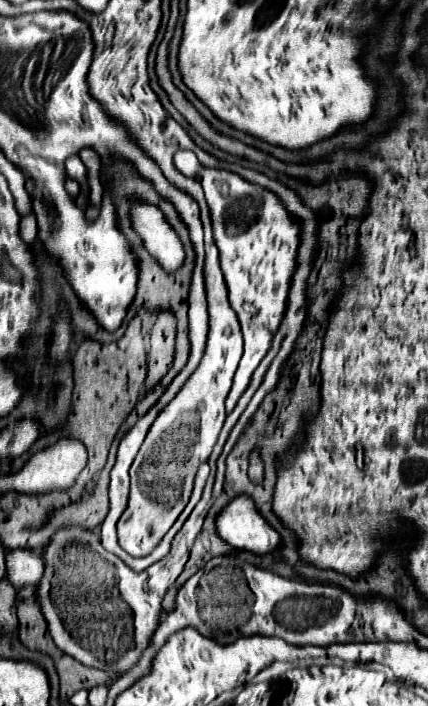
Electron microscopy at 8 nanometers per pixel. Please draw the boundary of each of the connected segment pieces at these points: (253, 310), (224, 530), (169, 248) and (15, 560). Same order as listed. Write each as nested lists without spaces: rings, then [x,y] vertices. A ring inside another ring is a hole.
[[[177,152],[173,156],[173,164],[181,172],[193,170],[195,174],[197,170],[197,174],[201,174],[201,186],[211,214],[213,240],[219,250],[229,304],[237,312],[245,340],[245,352],[229,392],[237,394],[237,380],[251,380],[253,370],[267,354],[271,340],[285,316],[285,300],[291,276],[295,272],[295,256],[299,246],[299,222],[285,212],[279,198],[269,190],[249,184],[229,170],[203,168],[193,152]]]
[[[247,494],[231,498],[215,520],[215,530],[235,550],[247,550],[257,556],[279,548],[281,536],[263,520]]]
[[[137,204],[133,208],[133,228],[143,238],[145,248],[153,254],[159,264],[173,272],[183,264],[183,246],[175,234],[175,230],[165,222],[163,214],[155,206]]]
[[[19,548],[7,554],[7,580],[19,588],[23,584],[37,584],[43,574],[41,554]]]

